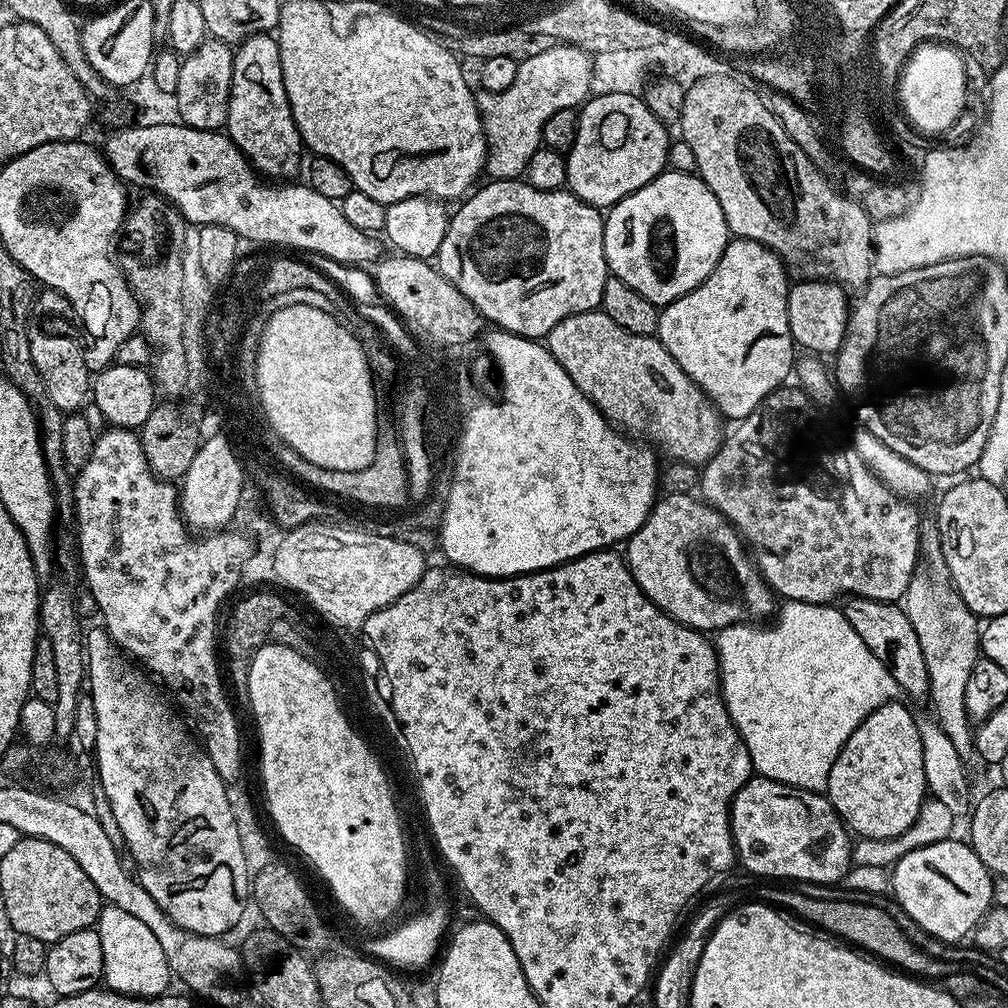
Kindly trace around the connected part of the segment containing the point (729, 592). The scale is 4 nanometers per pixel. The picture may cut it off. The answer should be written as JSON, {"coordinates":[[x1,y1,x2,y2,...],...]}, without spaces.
{"coordinates":[[676,492,661,495,652,505,652,512,644,525,626,541,626,548,628,569,638,586,667,616,673,616,688,628,712,634,732,624,767,621,764,619,777,611,777,597,760,577,756,561,736,527,711,504,705,504,695,495]]}

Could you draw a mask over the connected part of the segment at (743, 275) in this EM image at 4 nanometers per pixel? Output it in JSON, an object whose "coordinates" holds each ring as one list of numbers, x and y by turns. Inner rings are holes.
{"coordinates":[[729,239,714,270,694,290,663,305,656,327,662,346,686,374,712,400,721,417,739,422,785,383,794,372,794,341,788,321,790,276,770,249,753,240]]}

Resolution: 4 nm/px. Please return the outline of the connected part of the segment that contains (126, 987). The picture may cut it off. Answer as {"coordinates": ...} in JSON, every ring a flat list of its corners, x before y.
{"coordinates":[[113,906,100,909,98,931,102,938,102,954,104,955,103,983,111,991,120,992,124,996,163,996,169,991,170,973,166,954,162,954,162,946,158,938,154,938,146,922,138,922,126,910]]}

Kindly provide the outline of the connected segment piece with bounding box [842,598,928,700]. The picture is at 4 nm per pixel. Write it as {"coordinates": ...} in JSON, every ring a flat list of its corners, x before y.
{"coordinates":[[848,598,843,601,842,611,850,626,854,626,858,638,862,638,862,642,866,642,866,646,878,658,878,662,882,662,886,670,890,670,901,689,905,693,909,692,916,700,924,700,928,696,926,659,903,607,899,603,887,600]]}

